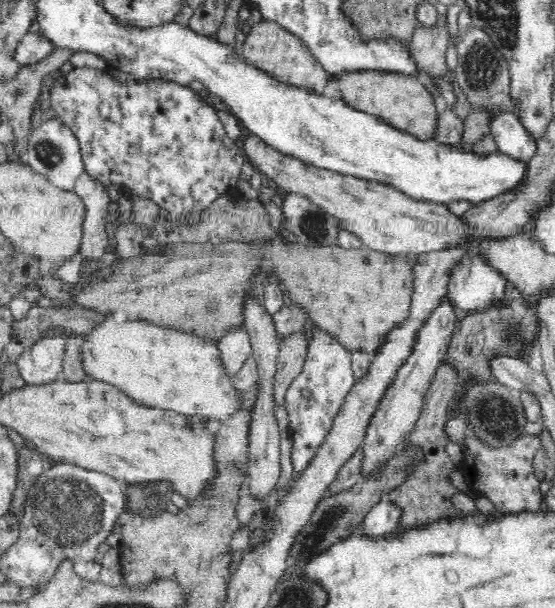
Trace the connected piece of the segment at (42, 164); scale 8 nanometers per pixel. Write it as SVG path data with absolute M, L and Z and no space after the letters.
M58 118L45 120L35 130L29 130L28 152L24 157L33 171L43 174L62 190L73 190L81 172L85 170L78 137Z

